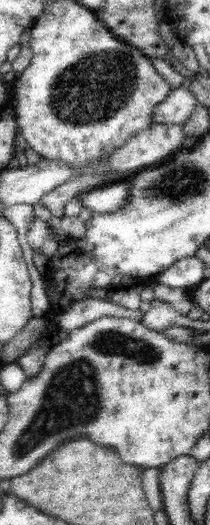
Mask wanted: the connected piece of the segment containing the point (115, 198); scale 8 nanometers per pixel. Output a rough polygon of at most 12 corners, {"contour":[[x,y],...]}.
{"contour":[[122,181],[80,193],[82,206],[112,213],[124,205]]}

